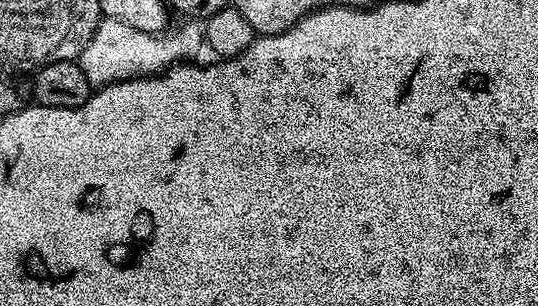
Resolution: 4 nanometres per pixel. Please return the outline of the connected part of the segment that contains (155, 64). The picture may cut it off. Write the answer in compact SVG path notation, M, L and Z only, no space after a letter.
M100 20L93 39L84 47L79 58L81 71L85 71L85 79L89 79L92 87L112 85L118 81L128 81L134 77L154 77L162 74L164 69L182 62L184 59L195 59L205 45L202 32L194 29L194 24L185 23L176 33L146 33L137 31L137 27L125 27L125 23Z

